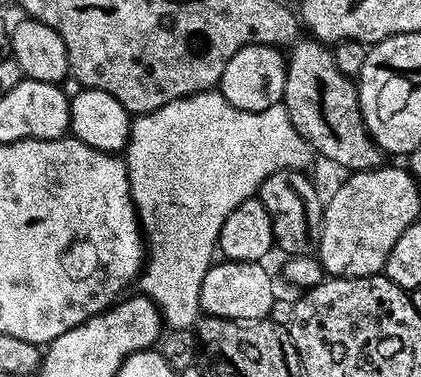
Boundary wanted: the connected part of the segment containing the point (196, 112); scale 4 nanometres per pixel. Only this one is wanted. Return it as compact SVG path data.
M217 89L190 94L180 100L172 100L172 104L164 104L164 108L154 110L151 114L137 115L131 121L130 139L124 151L124 161L130 181L130 195L134 201L134 211L138 213L138 221L142 228L146 249L144 265L140 275L141 293L158 305L158 311L162 313L162 321L169 329L189 330L199 321L202 308L200 304L200 284L204 284L204 276L210 271L210 267L215 261L218 237L220 236L220 228L224 228L224 220L228 220L231 212L244 200L255 197L260 184L264 184L264 180L268 176L272 176L272 172L280 172L281 170L305 171L310 158L312 159L310 145L302 139L300 132L296 132L296 128L292 128L292 120L288 116L285 106L279 104L264 108L260 112L248 112L228 104L228 100L224 100L224 96Z

